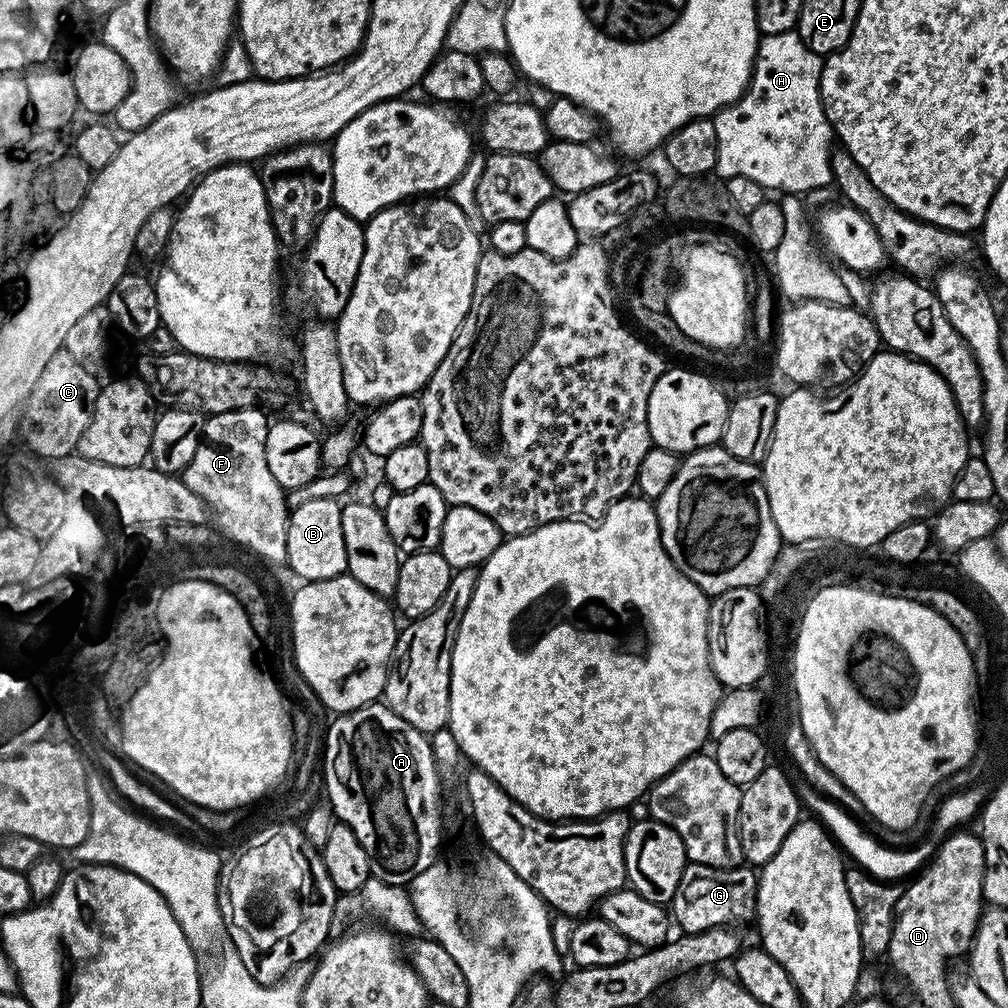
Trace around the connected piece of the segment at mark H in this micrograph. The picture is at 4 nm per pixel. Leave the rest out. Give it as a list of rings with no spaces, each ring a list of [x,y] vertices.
[[[795,30],[761,39],[747,90],[714,117],[714,131],[718,133],[717,177],[751,178],[758,186],[771,191],[773,188],[777,194],[805,194],[832,184],[834,133],[820,101],[821,67],[822,57],[810,50]]]

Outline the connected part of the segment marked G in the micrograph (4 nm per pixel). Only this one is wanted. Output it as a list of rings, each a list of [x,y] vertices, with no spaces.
[[[689,862],[682,870],[682,882],[674,890],[670,916],[681,933],[701,932],[711,928],[739,925],[739,920],[751,921],[756,914],[756,886],[758,872],[755,867],[715,868]]]

